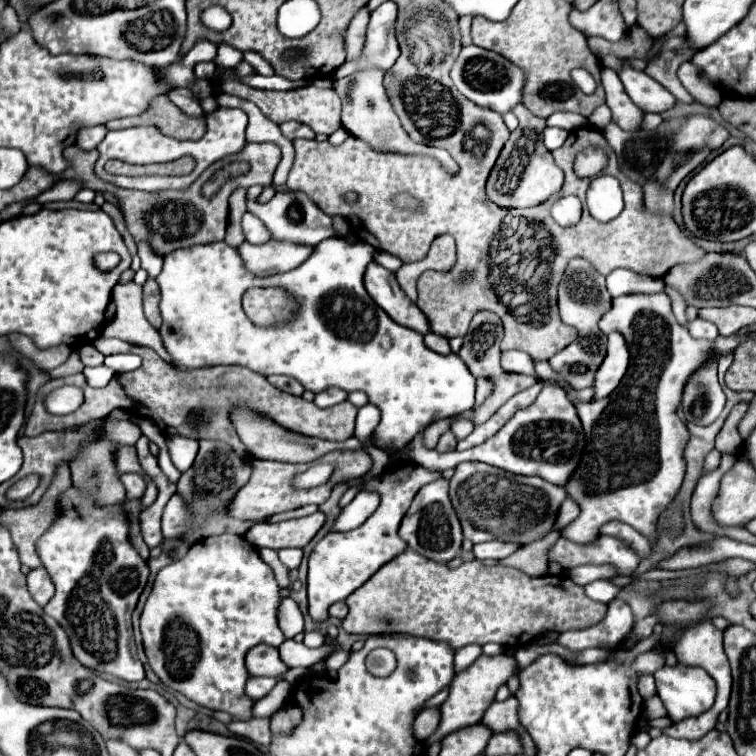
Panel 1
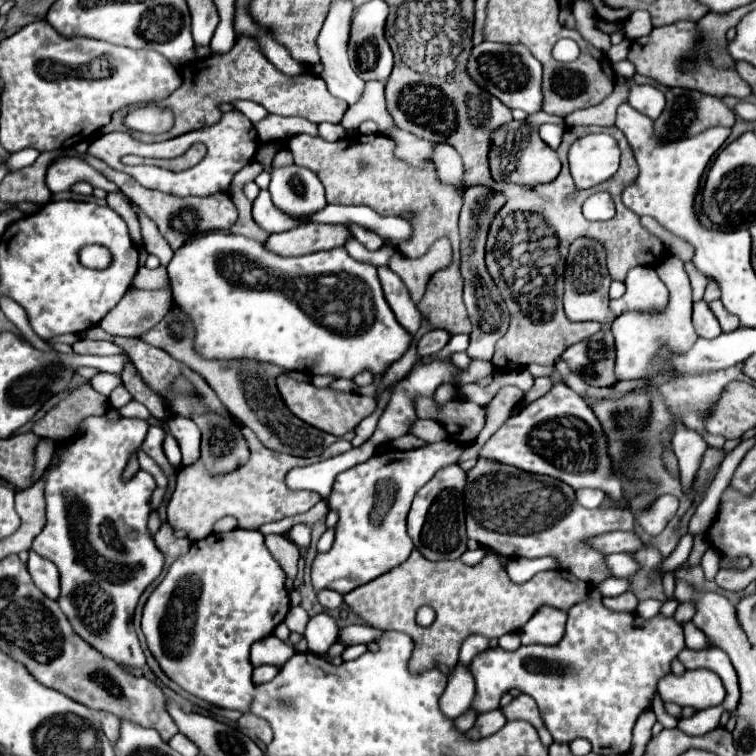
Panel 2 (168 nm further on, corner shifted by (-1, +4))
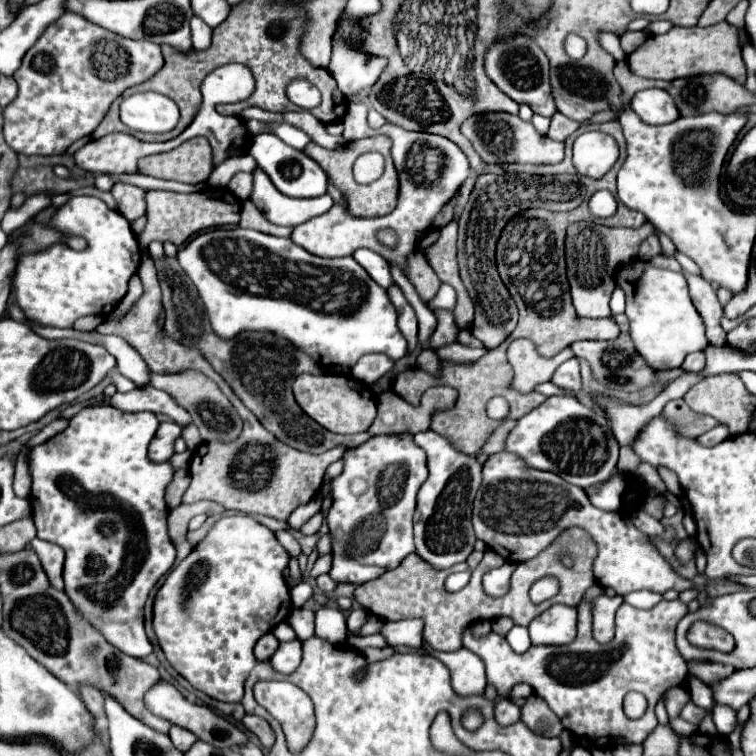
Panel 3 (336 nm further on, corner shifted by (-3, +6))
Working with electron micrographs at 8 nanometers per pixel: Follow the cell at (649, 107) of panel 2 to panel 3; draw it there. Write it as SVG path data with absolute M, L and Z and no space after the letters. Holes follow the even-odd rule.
M659 88L637 92L631 100L631 108L645 124L669 124L671 120L679 118L673 98L669 98L669 94Z

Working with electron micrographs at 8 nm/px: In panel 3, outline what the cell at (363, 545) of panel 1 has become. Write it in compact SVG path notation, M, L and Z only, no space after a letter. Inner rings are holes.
M391 434L391 436L375 436L361 446L347 450L343 460L345 460L343 472L331 480L333 504L327 514L327 524L333 534L333 564L329 576L335 582L347 582L359 586L397 568L407 554L415 552L413 512L415 512L417 490L427 480L427 456L413 442L411 434Z

